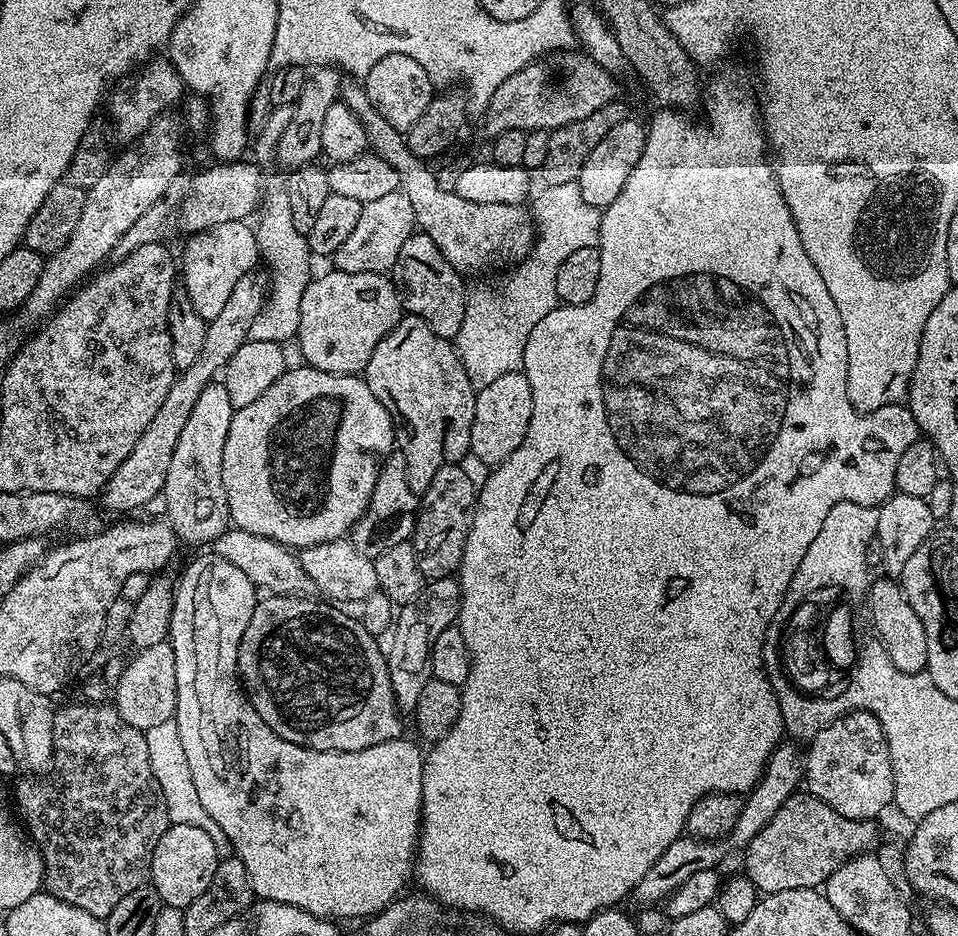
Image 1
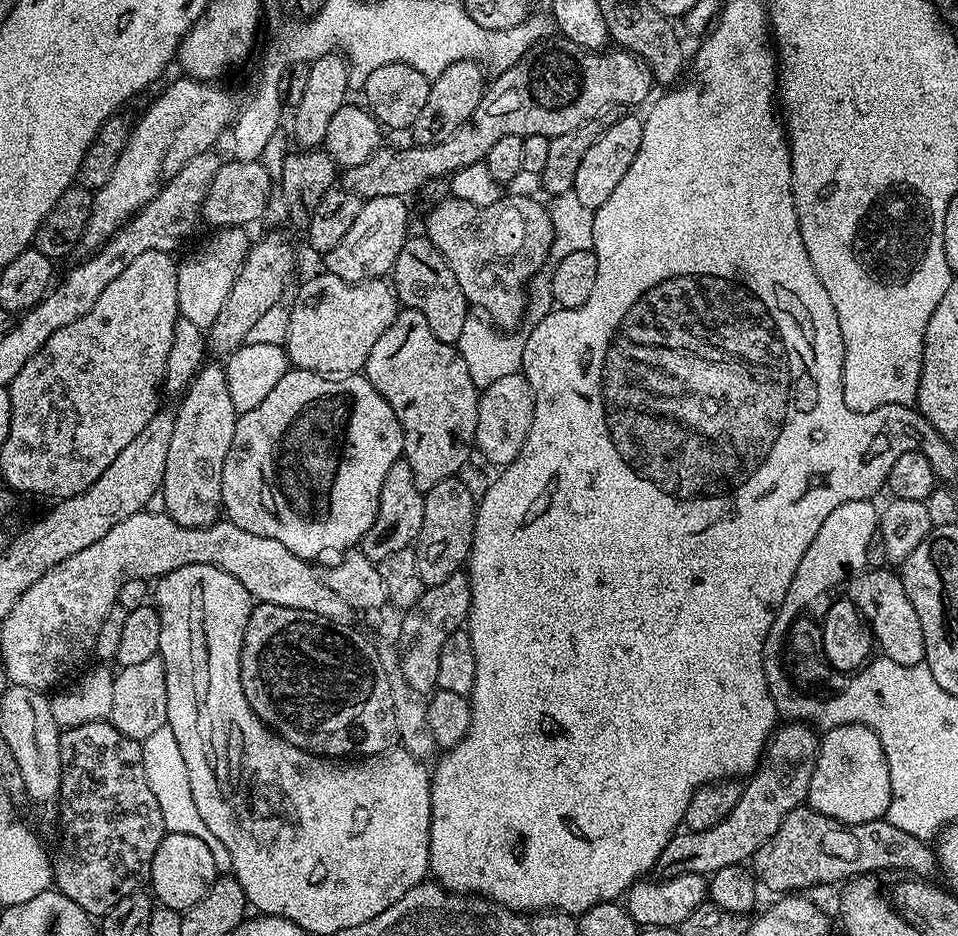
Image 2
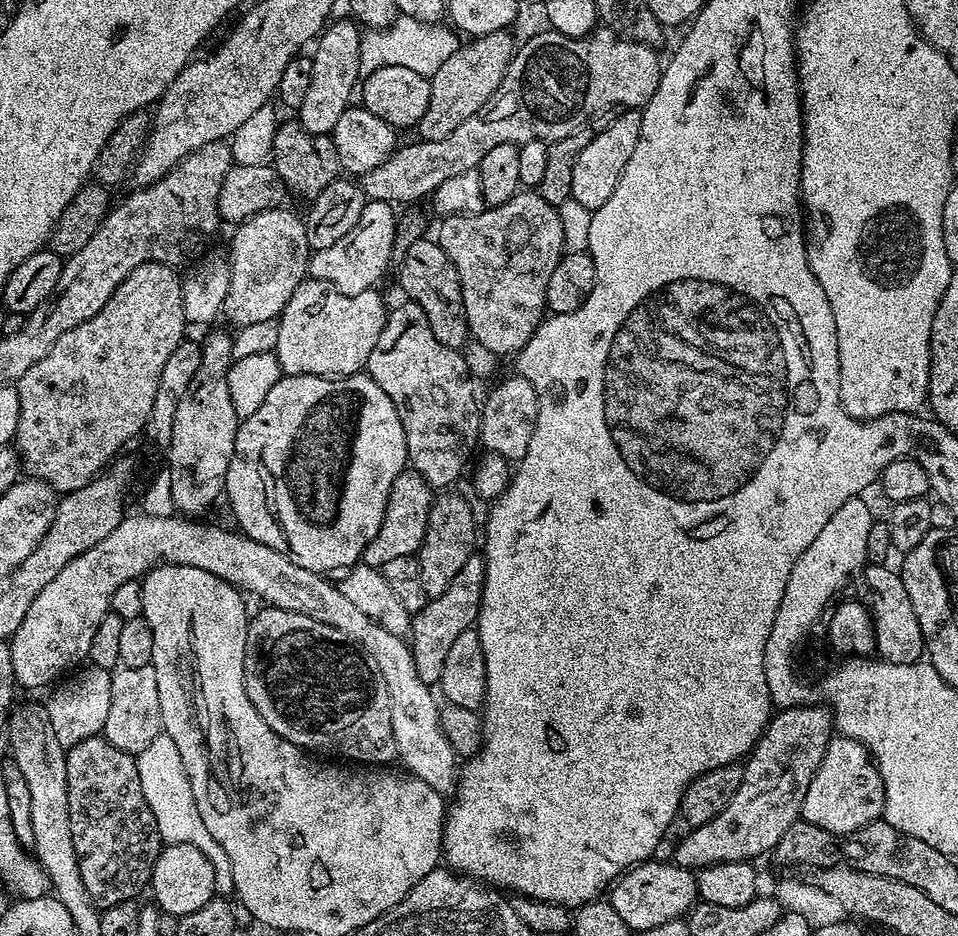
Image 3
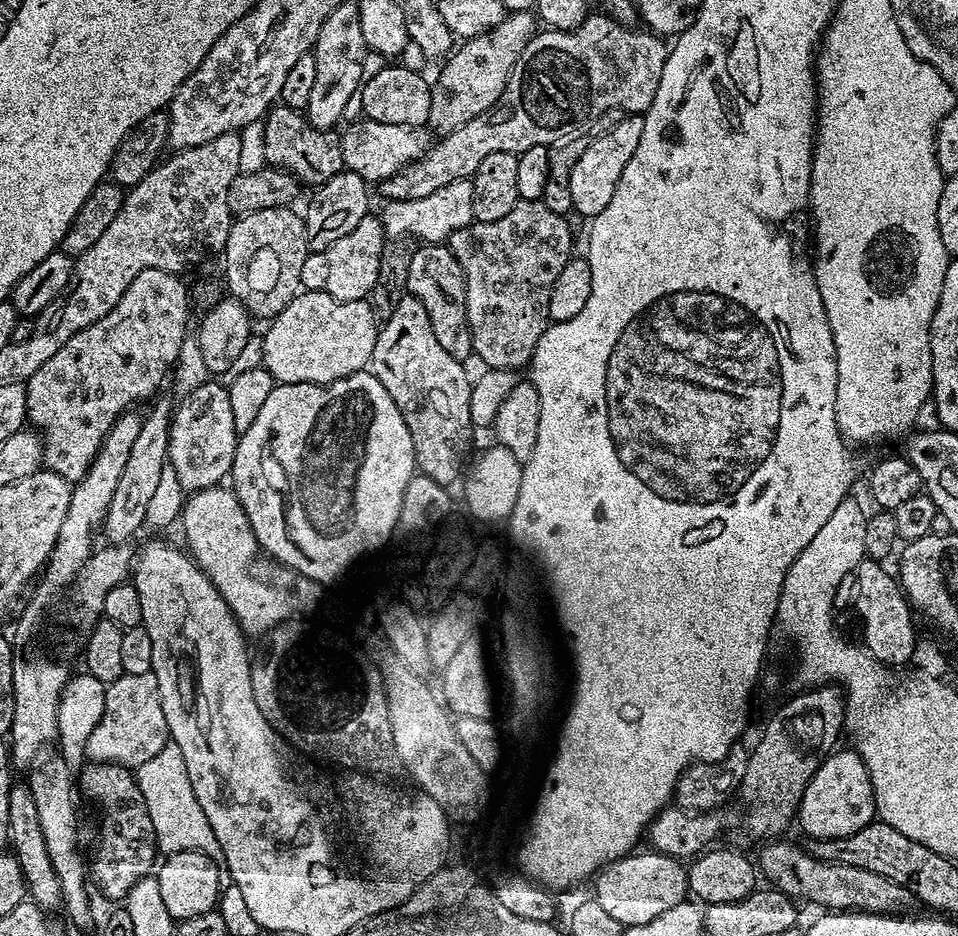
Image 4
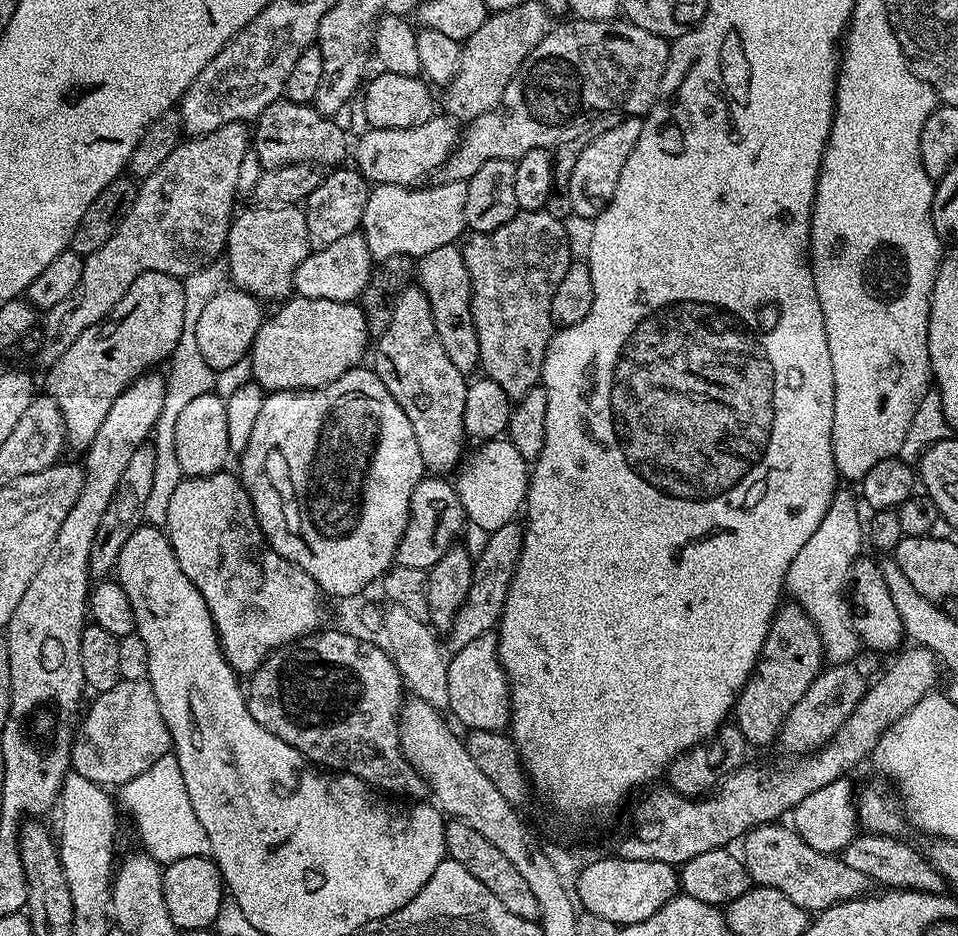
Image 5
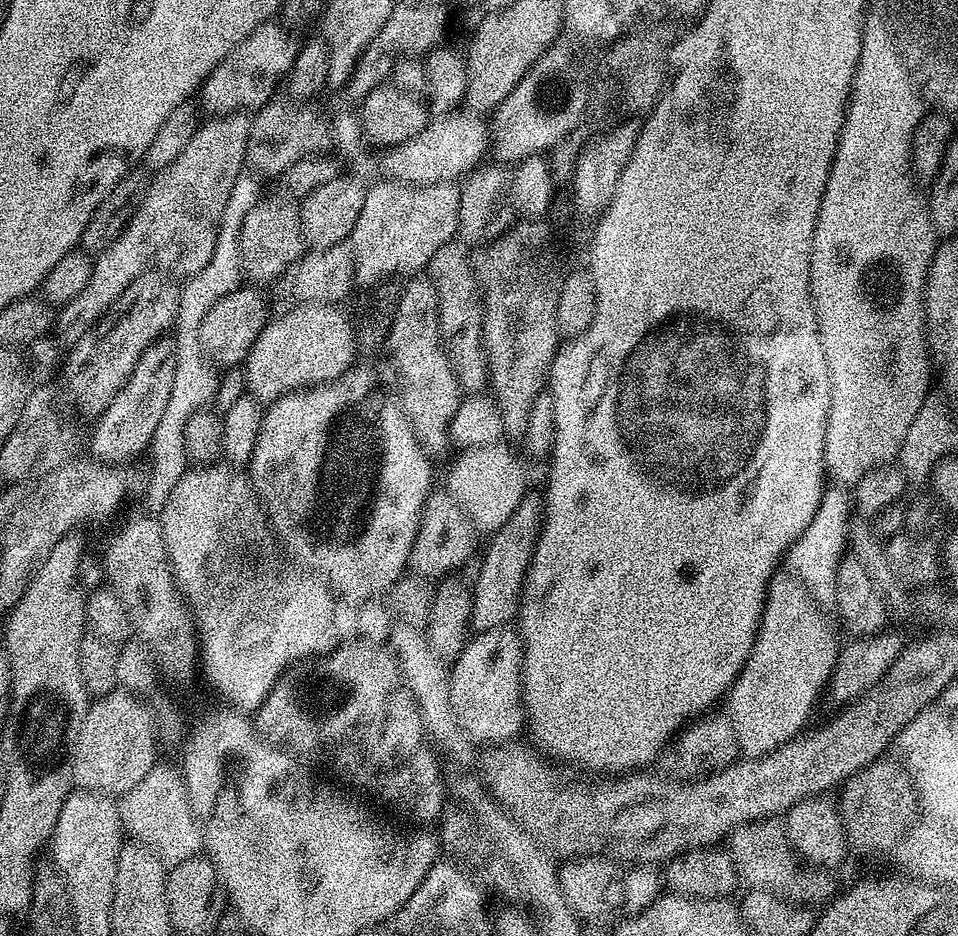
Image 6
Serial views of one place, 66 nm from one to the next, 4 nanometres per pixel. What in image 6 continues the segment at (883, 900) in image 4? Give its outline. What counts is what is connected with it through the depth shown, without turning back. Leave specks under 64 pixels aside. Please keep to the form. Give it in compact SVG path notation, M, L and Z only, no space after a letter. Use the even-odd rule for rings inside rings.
M779 819L755 820L738 826L727 837L726 850L732 855L737 877L743 883L745 880L749 889L761 888L805 906L823 905L837 895L838 887L833 873L819 866L805 866L788 843L785 825Z

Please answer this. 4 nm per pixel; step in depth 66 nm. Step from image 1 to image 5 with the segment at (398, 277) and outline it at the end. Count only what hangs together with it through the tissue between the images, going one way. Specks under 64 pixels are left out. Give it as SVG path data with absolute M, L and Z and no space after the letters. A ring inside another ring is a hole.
M456 244L430 250L430 254L415 261L414 280L430 302L430 310L434 314L434 330L438 330L438 342L442 342L442 350L446 350L450 362L454 362L454 366L458 366L462 373L477 371L480 351L472 317L472 283L466 270L463 251Z

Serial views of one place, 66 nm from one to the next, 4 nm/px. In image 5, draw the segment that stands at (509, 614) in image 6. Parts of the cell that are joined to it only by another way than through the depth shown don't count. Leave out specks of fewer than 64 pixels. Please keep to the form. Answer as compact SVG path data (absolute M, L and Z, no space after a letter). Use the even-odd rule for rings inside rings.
M511 522L500 529L494 529L487 539L480 556L478 552L472 565L470 594L462 607L456 611L456 617L447 629L449 632L446 648L449 653L462 650L462 646L474 642L474 638L479 638L481 634L493 631L500 623L500 615L508 597L508 588L512 584L512 575L522 550L524 530L519 523Z

